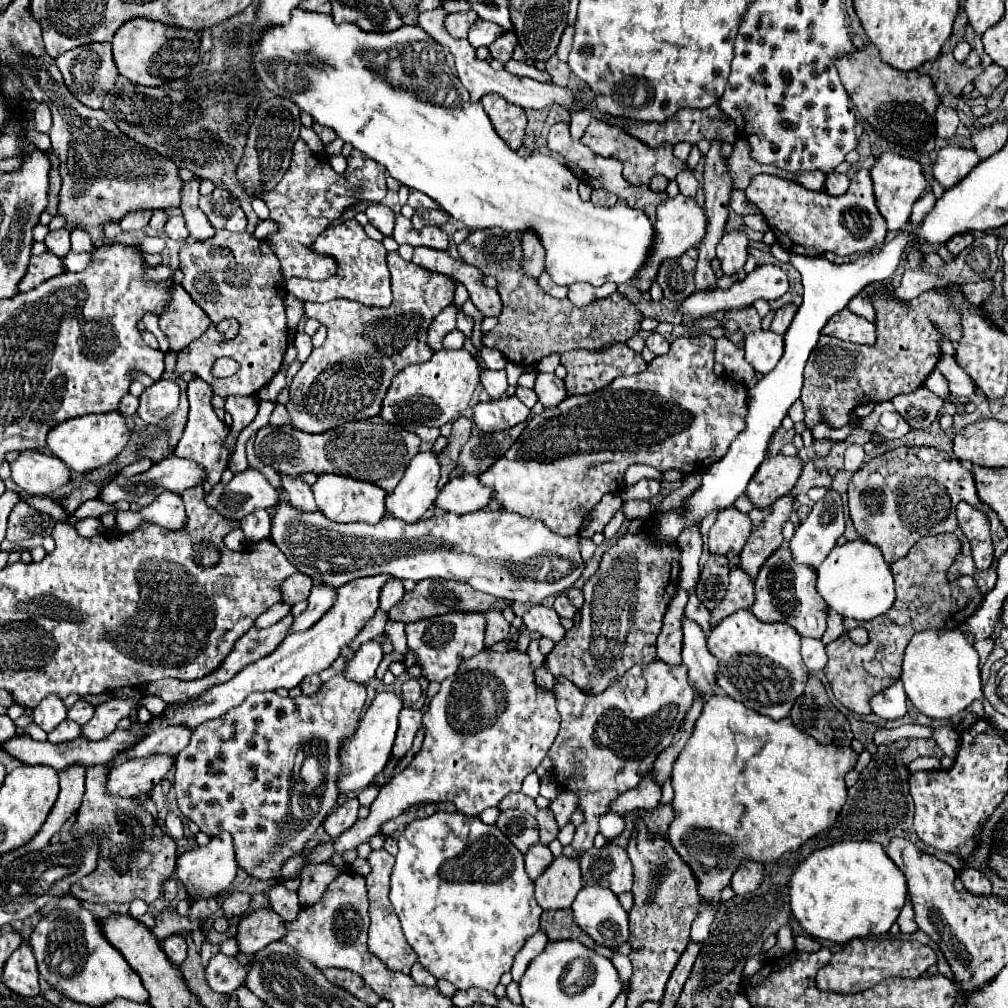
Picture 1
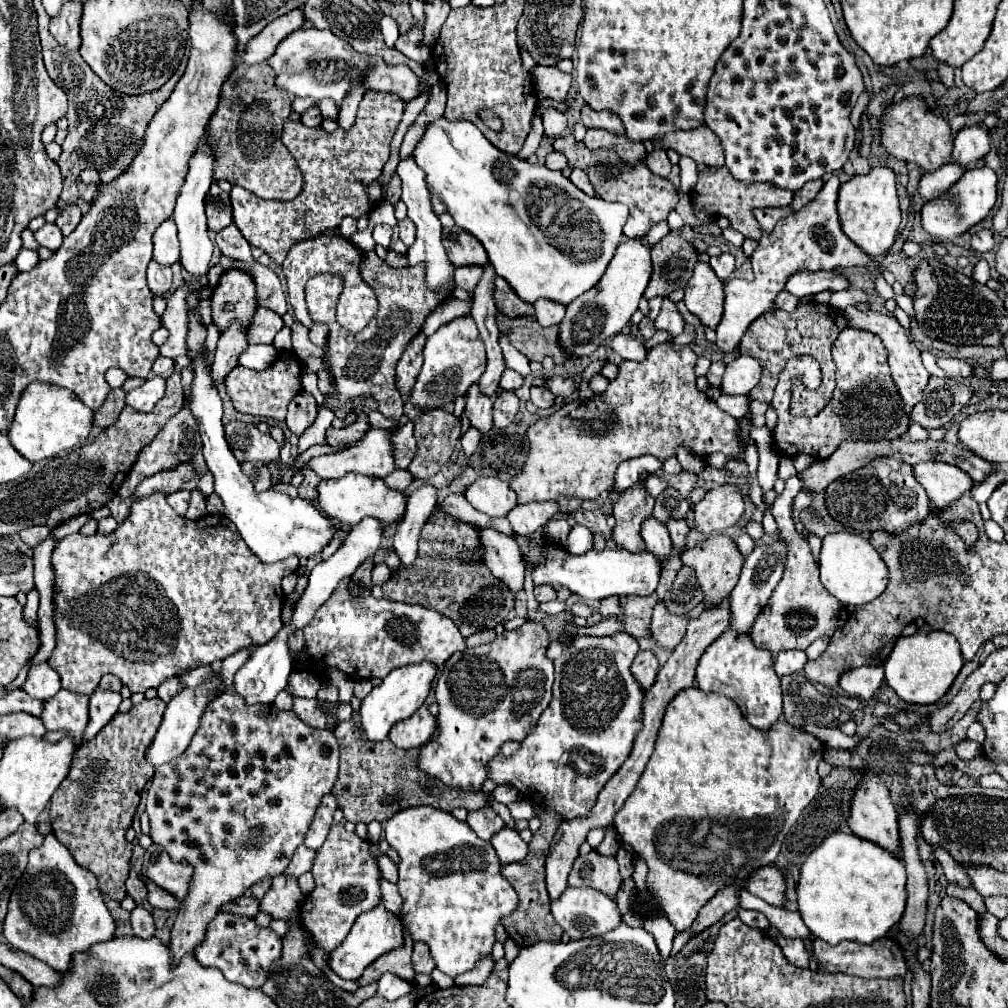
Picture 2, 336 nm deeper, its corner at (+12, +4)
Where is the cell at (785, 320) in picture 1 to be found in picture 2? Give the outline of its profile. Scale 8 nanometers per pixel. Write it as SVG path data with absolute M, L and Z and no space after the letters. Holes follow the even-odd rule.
M816 302L798 304L794 312L774 310L774 312L764 312L762 316L758 316L748 326L746 334L740 340L740 352L760 360L760 364L762 364L762 380L756 388L752 388L750 398L770 404L782 366L790 358L812 356L814 360L820 362L822 384L820 384L818 390L810 391L803 386L801 380L794 380L791 413L793 416L813 417L817 415L832 400L832 392L834 392L836 386L836 366L832 356L830 356L830 346L832 346L840 332L838 326L844 326L844 314L838 310L838 316L836 316L834 306L830 306L830 304L820 304L818 306ZM836 318L838 318L838 322L836 322Z

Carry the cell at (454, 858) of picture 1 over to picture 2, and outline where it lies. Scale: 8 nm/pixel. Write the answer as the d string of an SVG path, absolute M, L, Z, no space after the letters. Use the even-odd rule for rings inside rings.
M406 808L406 812L394 814L384 824L384 832L390 848L400 856L396 886L404 900L398 914L404 930L414 942L428 944L436 968L444 974L454 978L472 970L478 960L490 956L496 944L496 926L518 908L518 896L500 872L502 864L494 846L480 840L466 822L456 820L450 812L438 812L436 808Z

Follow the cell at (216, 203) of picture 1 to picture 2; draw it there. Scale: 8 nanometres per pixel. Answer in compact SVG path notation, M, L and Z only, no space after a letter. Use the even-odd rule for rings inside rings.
M212 184L206 200L206 216L208 216L208 228L214 232L220 232L228 224L232 224L232 208L230 208L230 194L220 190L216 184Z

